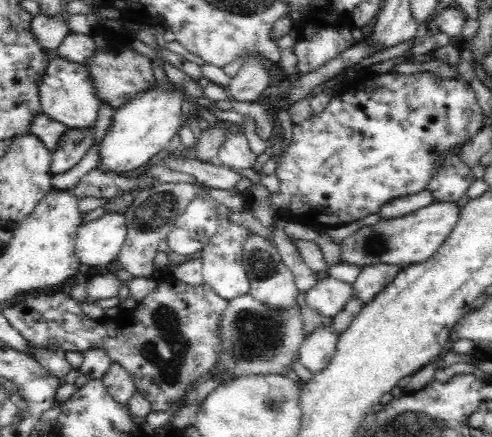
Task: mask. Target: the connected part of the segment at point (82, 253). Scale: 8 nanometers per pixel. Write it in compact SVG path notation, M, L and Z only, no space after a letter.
M104 212L101 217L86 221L77 229L75 252L79 263L90 269L108 266L118 257L126 238L125 214Z

